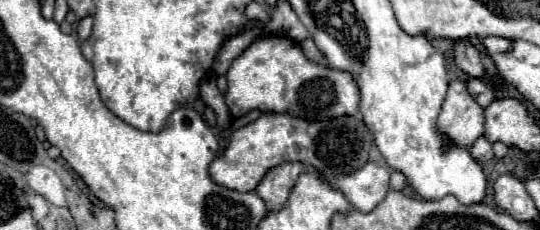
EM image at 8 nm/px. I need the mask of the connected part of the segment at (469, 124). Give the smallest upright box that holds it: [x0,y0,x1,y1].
[437,80,485,150]

